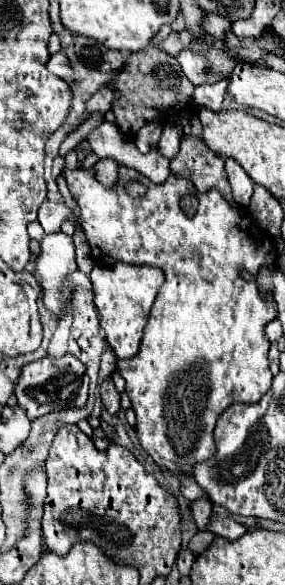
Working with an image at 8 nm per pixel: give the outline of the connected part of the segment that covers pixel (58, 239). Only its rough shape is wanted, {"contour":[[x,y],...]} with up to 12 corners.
{"contour":[[45,234],[35,274],[47,310],[63,316],[63,280],[77,270],[73,236]]}

